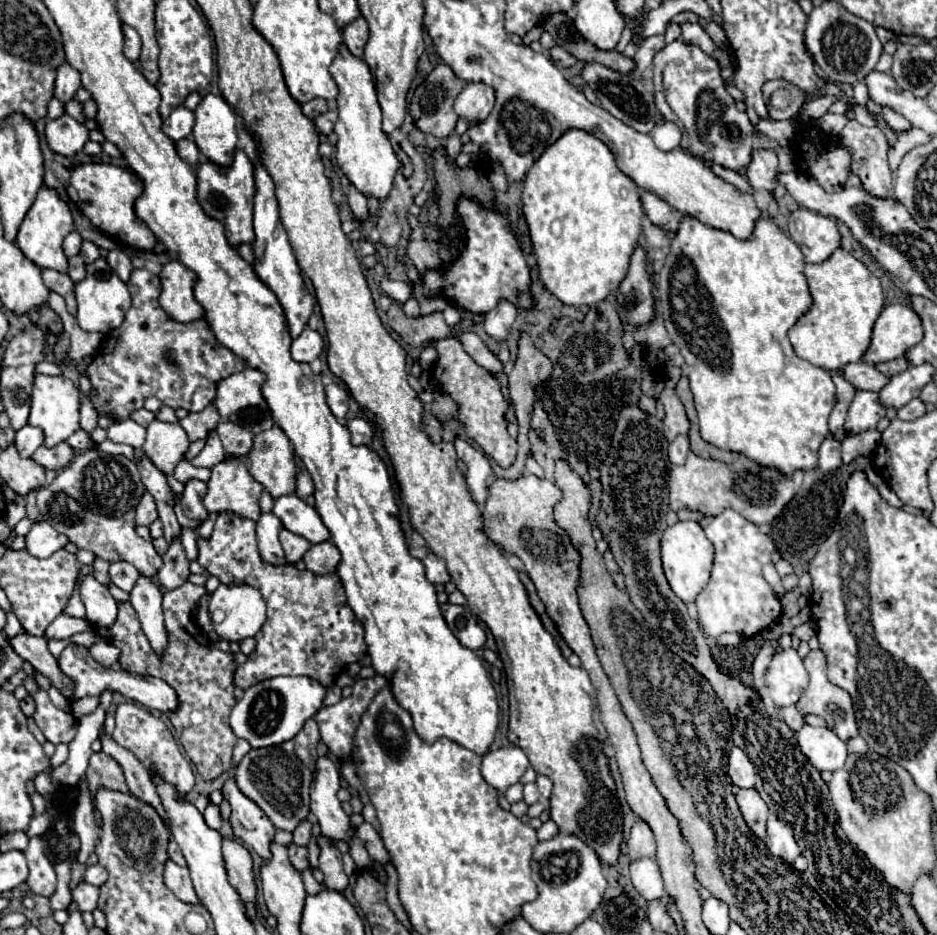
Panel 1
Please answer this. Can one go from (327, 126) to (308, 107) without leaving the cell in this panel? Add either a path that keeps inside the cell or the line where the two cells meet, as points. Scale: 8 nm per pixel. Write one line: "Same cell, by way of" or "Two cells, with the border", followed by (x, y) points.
Two cells, with the border (314, 121), (315, 118), (317, 118), (317, 116), (320, 116), (321, 114), (327, 112), (328, 101)

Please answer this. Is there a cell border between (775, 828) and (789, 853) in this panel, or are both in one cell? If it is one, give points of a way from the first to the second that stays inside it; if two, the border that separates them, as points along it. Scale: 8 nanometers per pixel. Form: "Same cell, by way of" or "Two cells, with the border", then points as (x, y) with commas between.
Same cell, by way of (788, 846)

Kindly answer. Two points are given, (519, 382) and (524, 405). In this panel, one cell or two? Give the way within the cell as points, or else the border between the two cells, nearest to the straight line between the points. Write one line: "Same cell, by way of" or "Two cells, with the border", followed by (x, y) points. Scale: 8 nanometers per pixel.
Same cell, by way of (520, 394)

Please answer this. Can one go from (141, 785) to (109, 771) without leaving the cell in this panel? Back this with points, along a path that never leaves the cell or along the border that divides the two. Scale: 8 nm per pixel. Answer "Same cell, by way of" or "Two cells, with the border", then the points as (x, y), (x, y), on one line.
Two cells, with the border (101, 751), (105, 754), (108, 754), (111, 758), (113, 758), (113, 760), (116, 760), (117, 764), (121, 766), (122, 773), (124, 774), (130, 793)

